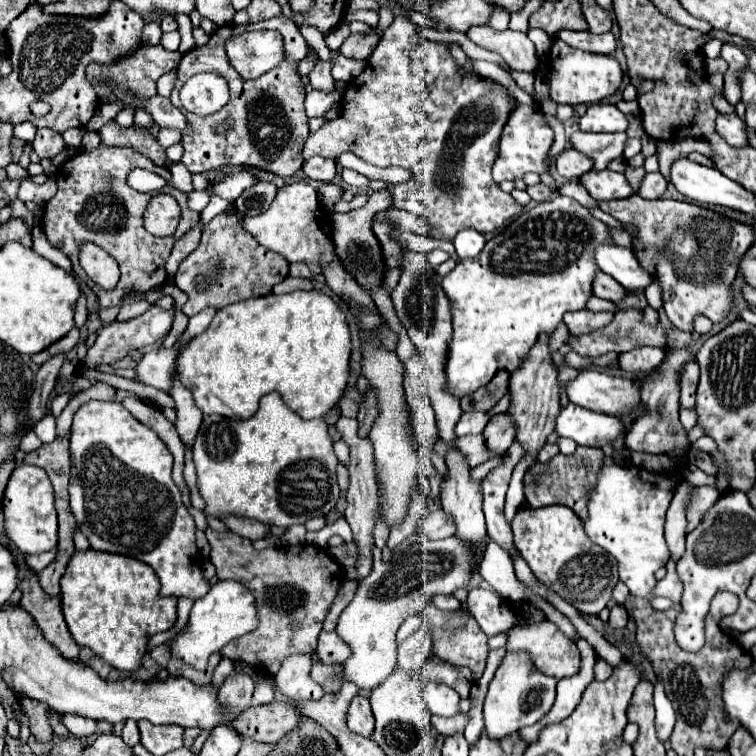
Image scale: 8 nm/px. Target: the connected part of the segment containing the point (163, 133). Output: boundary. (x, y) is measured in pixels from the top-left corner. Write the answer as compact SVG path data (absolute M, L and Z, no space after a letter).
M160 128L158 132L158 142L168 148L172 144L178 144L182 140L182 132L180 130L172 130L172 128Z

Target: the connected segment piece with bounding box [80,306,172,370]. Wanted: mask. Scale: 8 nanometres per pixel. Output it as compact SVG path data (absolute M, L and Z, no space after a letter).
M152 306L146 314L126 320L126 322L112 322L106 328L98 330L98 338L94 342L94 346L88 350L88 356L84 356L82 360L82 368L88 370L96 370L98 366L106 366L106 364L114 364L118 360L122 360L128 350L140 350L144 346L152 346L158 340L162 340L172 328L172 316L166 310L160 310L158 306Z

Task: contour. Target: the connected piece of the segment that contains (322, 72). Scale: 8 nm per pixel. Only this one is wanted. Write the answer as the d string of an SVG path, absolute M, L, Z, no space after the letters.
M316 62L316 66L308 74L310 84L316 90L332 90L334 88L334 80L332 80L330 70L332 70L332 62Z

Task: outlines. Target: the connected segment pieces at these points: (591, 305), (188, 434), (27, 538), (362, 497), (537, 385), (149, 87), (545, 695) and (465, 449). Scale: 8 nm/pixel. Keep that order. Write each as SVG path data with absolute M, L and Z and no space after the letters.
M592 295L587 303L586 308L593 311L593 312L600 312L600 311L610 311L615 313L616 312L616 305L608 300L604 300Z
M172 370L172 378L176 378L176 382L172 386L172 400L176 402L176 422L174 422L174 426L176 426L180 440L186 446L192 448L196 432L202 424L202 410L198 410L188 388L182 386L182 382L178 378L178 370Z
M16 466L8 488L4 490L4 534L22 554L42 554L58 544L58 520L54 508L54 490L42 468Z
M340 418L336 428L342 432L346 444L350 446L350 486L348 486L348 508L344 512L346 522L354 532L354 542L358 546L358 560L356 560L356 582L362 582L366 574L372 570L372 548L374 548L374 524L378 516L378 484L374 478L374 456L372 456L372 442L358 436L358 422L354 418Z
M542 336L540 342L530 350L530 356L524 360L522 368L510 376L510 392L512 392L512 404L508 412L518 424L516 440L522 442L526 454L538 454L546 442L546 436L554 432L556 414L560 414L558 372L554 370L546 336Z
M142 44L142 46L136 48L136 52L132 52L128 58L120 58L116 64L102 66L92 63L88 65L86 68L86 79L93 86L98 96L106 97L103 104L117 104L121 109L135 109L132 104L126 104L113 96L112 92L110 92L104 84L98 82L98 78L110 78L112 82L118 82L120 86L128 88L130 92L136 92L136 94L140 94L142 98L150 98L150 96L154 96L157 93L156 82L158 82L158 78L160 78L162 74L166 74L166 72L176 70L180 58L182 58L180 52L168 52L168 50L166 50L164 46L160 46L160 44L158 44L158 46L144 46L144 44Z
M524 652L506 654L490 682L484 700L484 720L488 736L504 738L512 732L522 730L524 726L532 726L534 722L544 718L544 714L548 714L554 700L556 700L556 678L536 670L536 666L532 666L530 654Z
M484 434L462 436L456 440L456 446L466 456L470 466L478 466L492 458L492 454L488 454L488 446L484 446Z

